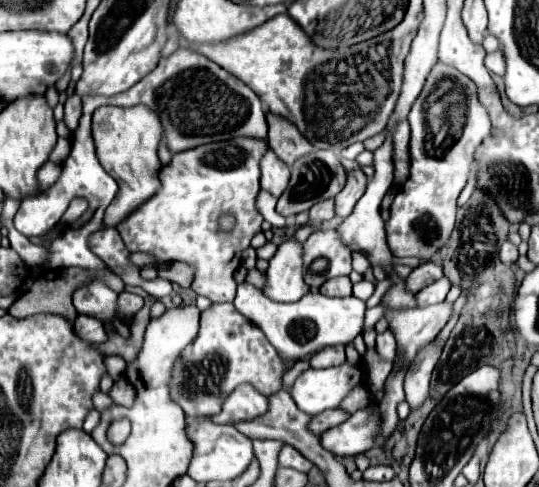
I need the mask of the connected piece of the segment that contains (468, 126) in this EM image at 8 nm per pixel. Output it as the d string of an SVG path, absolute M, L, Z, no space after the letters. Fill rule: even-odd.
M437 64L431 70L421 96L415 100L415 104L409 112L409 124L411 124L411 174L391 204L391 216L385 226L387 228L387 244L389 244L389 250L393 250L393 254L399 258L415 256L423 262L429 262L445 246L445 242L449 240L449 236L455 228L457 196L467 182L477 146L491 132L491 122L489 122L485 108L477 100L475 84L461 72L447 68L443 64ZM445 78L451 78L455 82L461 80L461 86L465 88L465 122L463 122L463 130L461 130L461 146L457 146L457 144L449 144L449 146L431 144L429 146L429 140L427 140L427 116L423 110L423 100Z

